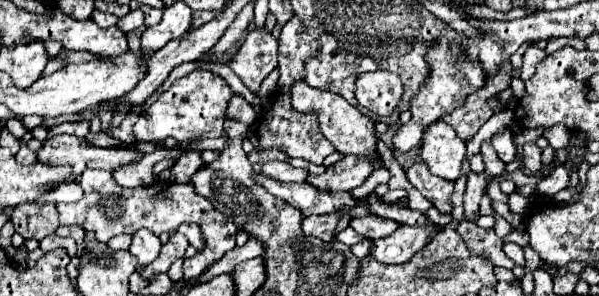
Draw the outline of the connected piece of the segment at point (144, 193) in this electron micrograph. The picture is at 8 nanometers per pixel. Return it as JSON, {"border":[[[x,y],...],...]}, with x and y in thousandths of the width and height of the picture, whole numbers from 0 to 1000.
{"border":[[[140,574],[132,605],[140,655],[137,676],[120,689],[93,689],[100,723],[100,757],[120,764],[130,757],[144,784],[154,777],[160,811],[180,818],[194,791],[224,791],[234,770],[247,770],[260,797],[270,784],[290,784],[304,750],[324,750],[334,764],[341,797],[341,838],[331,845],[321,872],[307,872],[307,939],[331,932],[344,899],[361,885],[374,851],[394,831],[394,764],[364,709],[357,709],[354,682],[334,655],[327,655],[324,622],[267,622],[257,628],[227,628],[207,635],[197,628],[184,574]]]}

